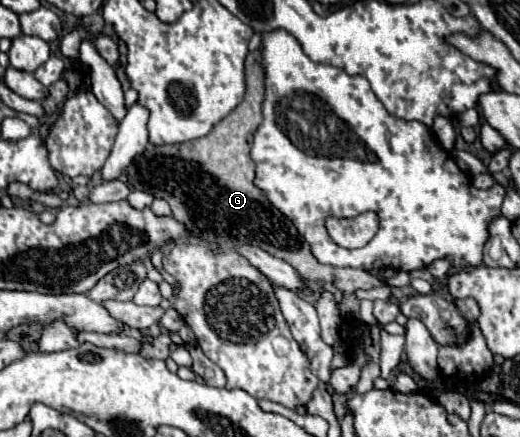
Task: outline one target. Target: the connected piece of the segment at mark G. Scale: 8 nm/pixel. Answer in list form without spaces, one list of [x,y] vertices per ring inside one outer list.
[[[255,49],[245,59],[245,75],[247,75],[247,93],[245,99],[221,121],[213,131],[201,139],[151,147],[145,157],[137,157],[129,171],[129,183],[133,189],[149,191],[155,197],[163,197],[175,215],[181,219],[201,241],[221,245],[221,247],[237,247],[237,243],[253,243],[271,255],[287,261],[305,281],[333,281],[337,289],[345,293],[343,297],[343,315],[349,319],[359,319],[359,301],[355,299],[357,289],[373,289],[385,287],[387,283],[371,275],[363,269],[351,267],[329,267],[319,263],[309,243],[301,239],[295,225],[275,209],[265,193],[257,189],[255,179],[255,163],[249,155],[253,145],[253,135],[263,121],[263,99],[265,99],[265,71],[263,71],[263,51]]]

